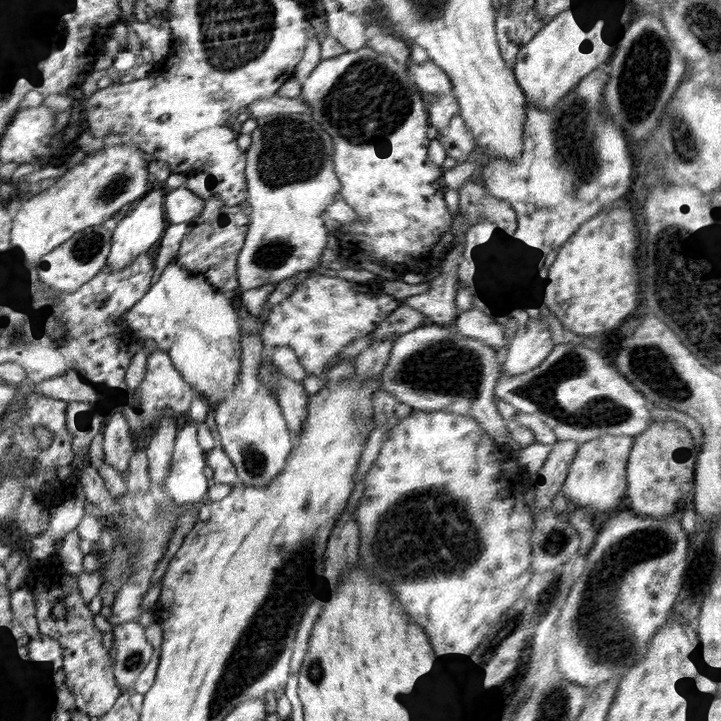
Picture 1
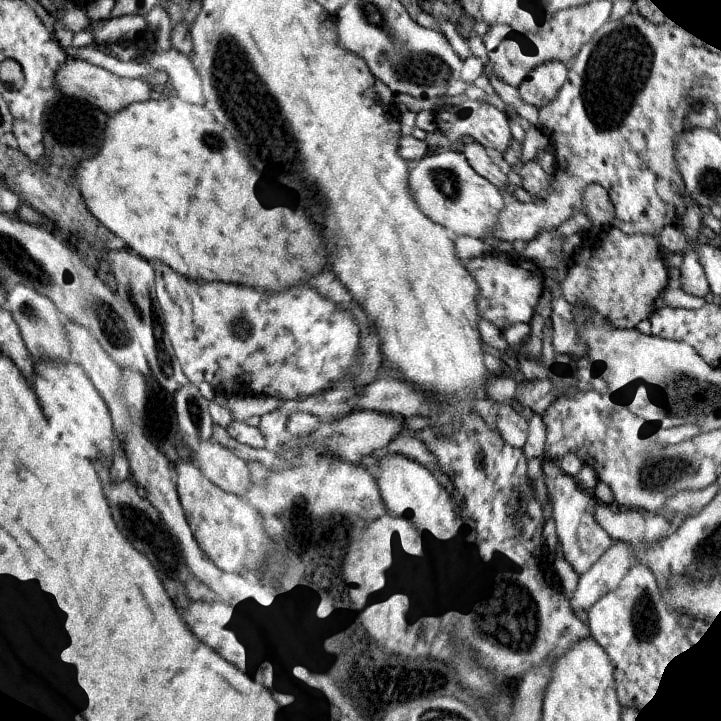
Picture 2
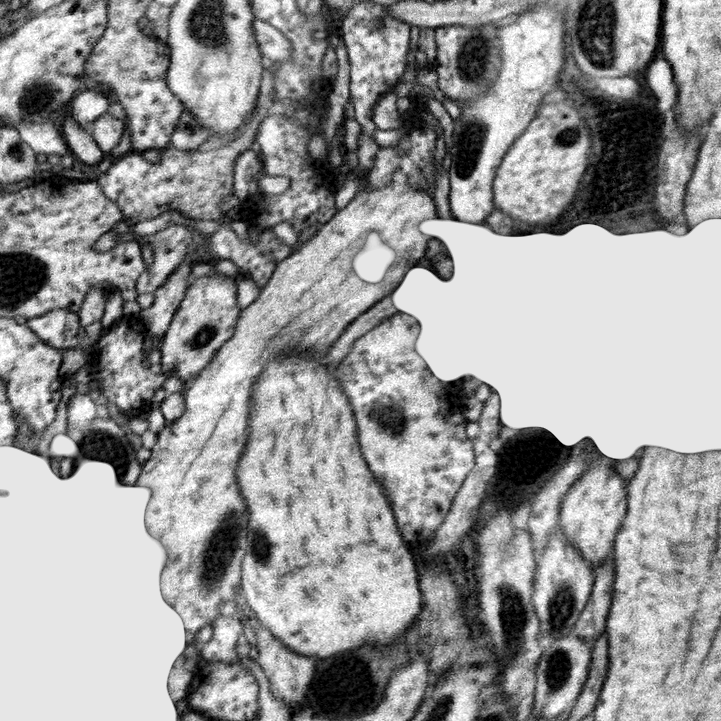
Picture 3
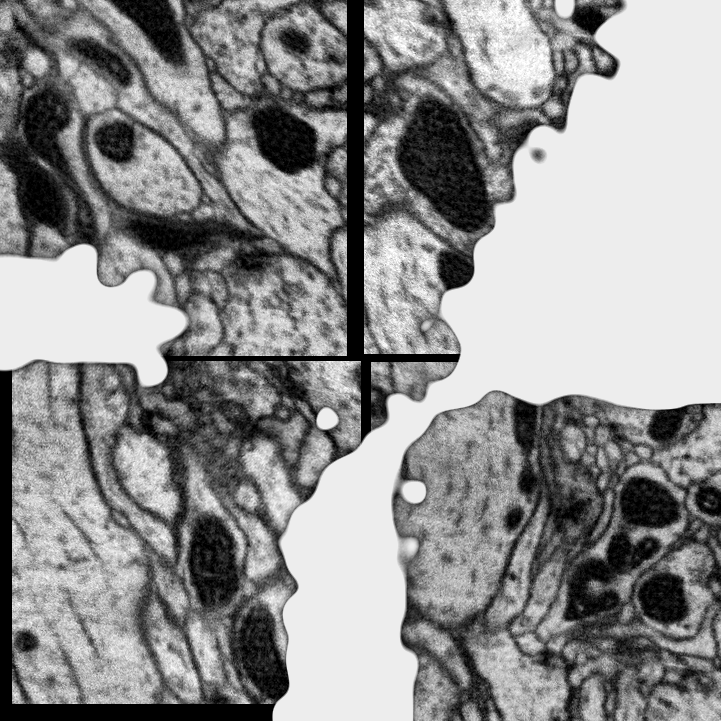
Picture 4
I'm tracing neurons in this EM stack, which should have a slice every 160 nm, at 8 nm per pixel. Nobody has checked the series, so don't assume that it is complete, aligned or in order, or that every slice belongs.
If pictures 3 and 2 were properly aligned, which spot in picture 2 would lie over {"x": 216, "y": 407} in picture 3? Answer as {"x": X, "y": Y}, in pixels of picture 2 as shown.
{"x": 379, "y": 179}

